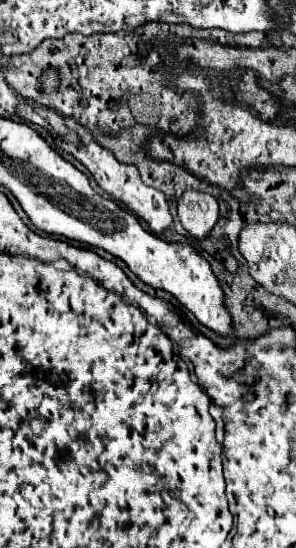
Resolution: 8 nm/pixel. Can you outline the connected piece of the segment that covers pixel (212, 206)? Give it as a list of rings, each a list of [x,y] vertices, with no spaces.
[[[186,191],[178,199],[178,219],[190,235],[202,239],[218,221],[218,201],[210,193]]]

